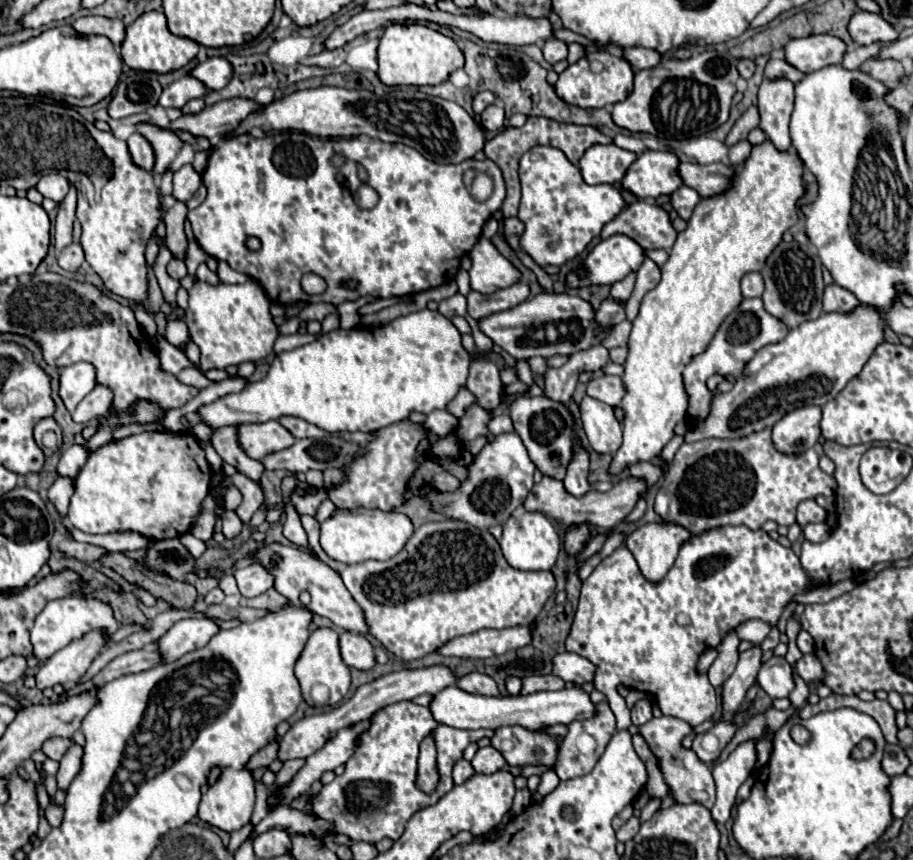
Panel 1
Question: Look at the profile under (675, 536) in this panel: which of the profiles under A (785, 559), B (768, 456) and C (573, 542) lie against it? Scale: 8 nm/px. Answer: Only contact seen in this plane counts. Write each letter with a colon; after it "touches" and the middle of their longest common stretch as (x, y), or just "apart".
A: touches (667, 571)
B: touches (679, 526)
C: apart

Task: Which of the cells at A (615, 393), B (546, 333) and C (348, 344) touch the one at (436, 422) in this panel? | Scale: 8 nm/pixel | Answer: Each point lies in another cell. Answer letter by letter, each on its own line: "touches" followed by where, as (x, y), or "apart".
A: apart
B: apart
C: touches (435, 409)

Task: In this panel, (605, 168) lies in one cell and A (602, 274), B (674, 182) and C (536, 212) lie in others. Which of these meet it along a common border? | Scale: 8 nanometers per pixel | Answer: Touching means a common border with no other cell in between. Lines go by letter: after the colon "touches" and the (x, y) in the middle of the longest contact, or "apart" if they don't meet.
A: apart
B: touches (629, 167)
C: touches (592, 184)

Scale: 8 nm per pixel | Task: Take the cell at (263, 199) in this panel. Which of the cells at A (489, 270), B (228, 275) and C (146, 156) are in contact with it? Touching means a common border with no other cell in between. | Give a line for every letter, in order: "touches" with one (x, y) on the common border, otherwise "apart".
A: touches (474, 244)
B: touches (234, 268)
C: apart

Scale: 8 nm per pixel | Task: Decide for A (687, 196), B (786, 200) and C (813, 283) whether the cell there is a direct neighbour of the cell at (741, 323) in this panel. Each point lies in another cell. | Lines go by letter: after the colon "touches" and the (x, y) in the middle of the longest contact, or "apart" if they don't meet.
A: apart
B: touches (701, 353)
C: touches (772, 315)

